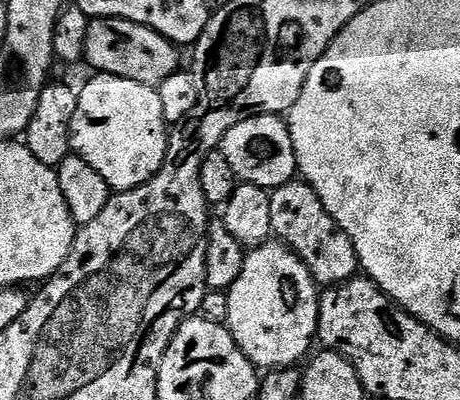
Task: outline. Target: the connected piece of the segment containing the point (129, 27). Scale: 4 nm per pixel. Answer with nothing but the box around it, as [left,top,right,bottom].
[84,18,180,88]

